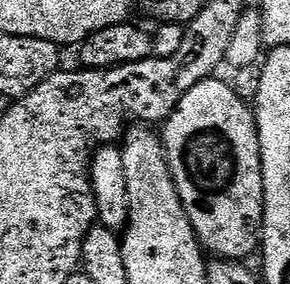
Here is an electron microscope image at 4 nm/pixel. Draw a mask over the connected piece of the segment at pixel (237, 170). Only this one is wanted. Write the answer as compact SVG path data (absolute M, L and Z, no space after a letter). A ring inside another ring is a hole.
M212 77L193 85L185 97L177 105L175 112L167 119L165 126L161 131L163 146L167 148L167 164L171 169L171 176L175 181L183 208L185 209L193 229L197 233L199 243L202 245L204 252L221 259L233 259L236 261L246 260L246 255L256 254L257 248L261 243L261 232L263 230L263 166L261 165L261 145L259 144L259 130L255 124L255 112L247 103L230 87L227 83L222 83L219 77Z

